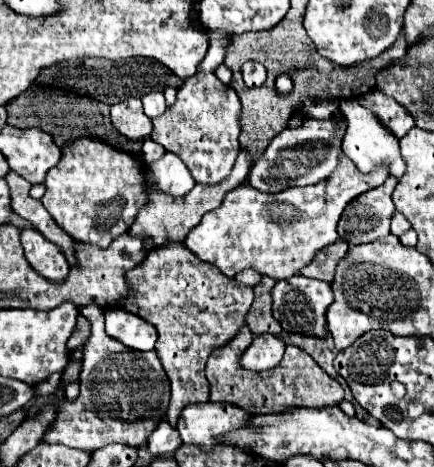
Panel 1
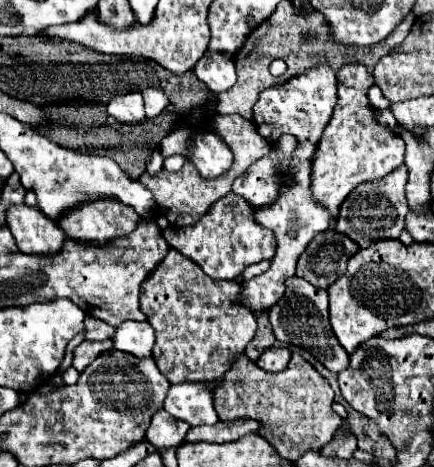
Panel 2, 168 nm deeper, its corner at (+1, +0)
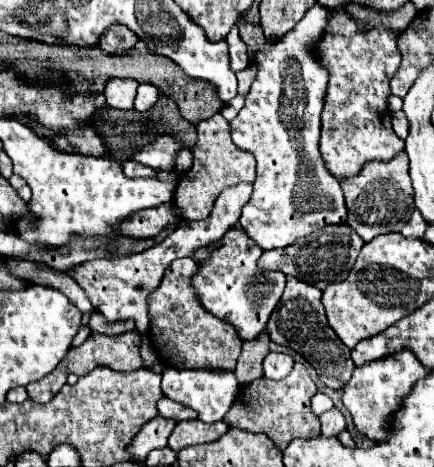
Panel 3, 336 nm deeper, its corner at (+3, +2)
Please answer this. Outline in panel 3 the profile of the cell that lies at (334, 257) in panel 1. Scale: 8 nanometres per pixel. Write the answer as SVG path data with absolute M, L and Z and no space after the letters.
M332 224L320 228L320 232L314 232L310 236L304 236L302 240L296 240L294 244L278 250L268 250L258 260L258 266L264 270L280 270L286 276L294 276L298 280L304 280L306 284L312 284L320 290L334 282L346 280L346 274L354 266L358 252L362 250L364 240L346 224Z

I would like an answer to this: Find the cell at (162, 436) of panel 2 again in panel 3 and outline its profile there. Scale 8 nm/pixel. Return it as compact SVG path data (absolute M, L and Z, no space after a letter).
M162 398L158 400L158 410L160 410L160 416L166 416L166 418L172 418L176 422L182 422L182 420L190 420L190 418L196 418L198 412L194 412L192 408L186 408L170 398Z

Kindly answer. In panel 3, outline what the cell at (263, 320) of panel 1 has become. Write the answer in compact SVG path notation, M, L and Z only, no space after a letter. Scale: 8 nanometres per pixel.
M262 332L252 342L244 342L242 354L240 354L236 370L234 370L240 386L246 386L246 384L250 384L250 382L254 382L254 380L264 376L262 374L262 360L270 352L268 344L270 344L270 338L268 338L266 332Z

